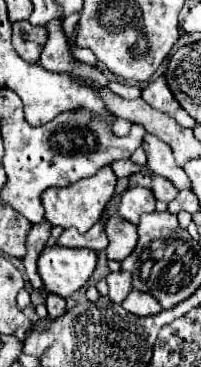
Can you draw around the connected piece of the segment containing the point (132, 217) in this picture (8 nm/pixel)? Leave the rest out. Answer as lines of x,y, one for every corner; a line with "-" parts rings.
129,188
122,194
118,214
128,222
138,224
138,220
144,212
154,212
154,202
156,200
148,188

